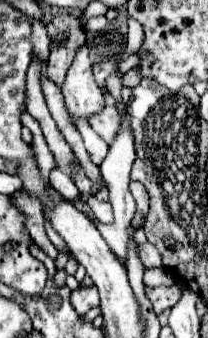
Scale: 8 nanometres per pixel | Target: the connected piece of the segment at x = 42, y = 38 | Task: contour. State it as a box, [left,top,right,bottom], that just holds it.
[32,21,50,67]

